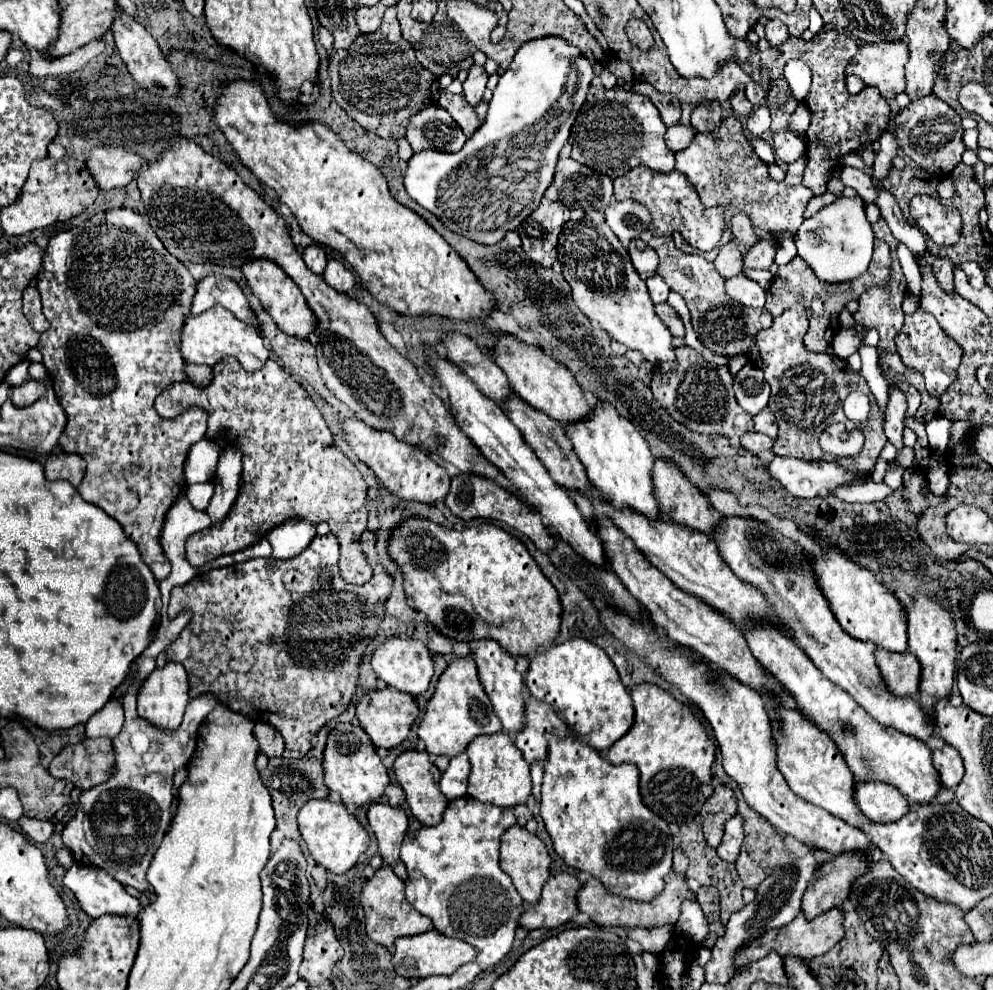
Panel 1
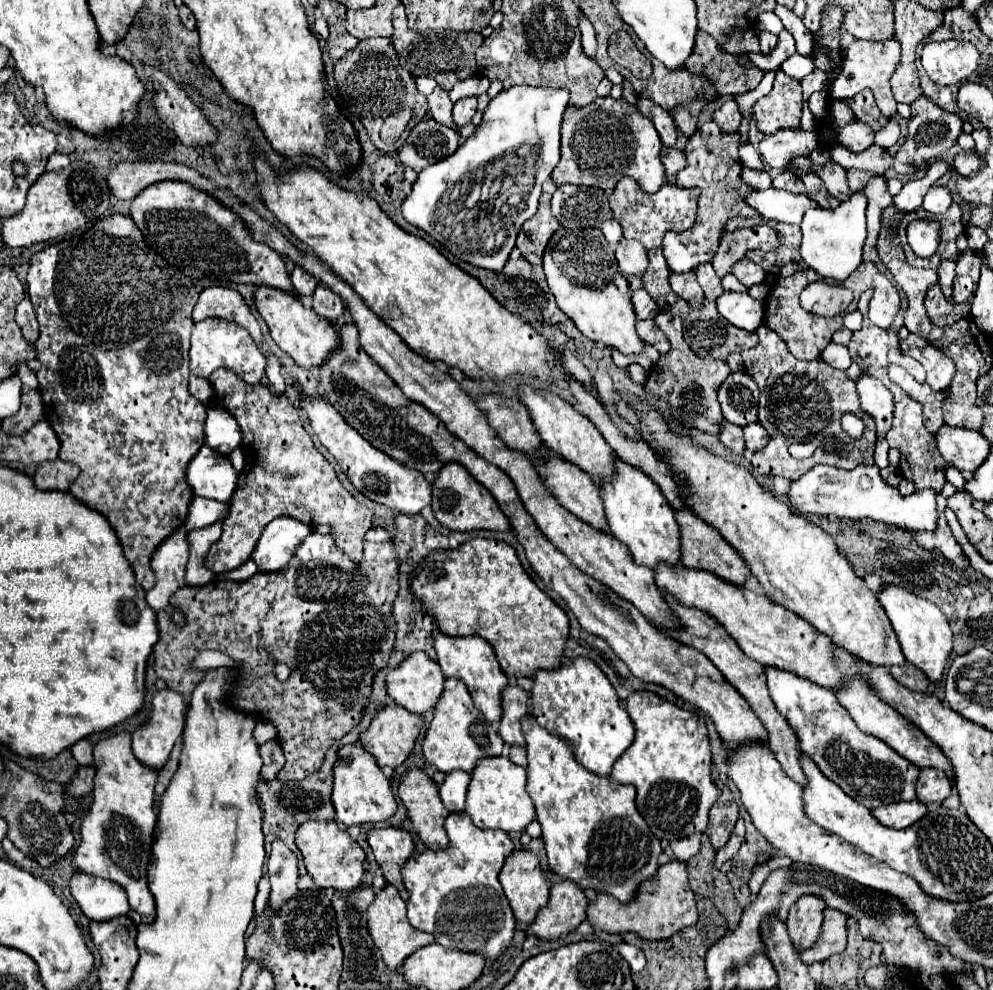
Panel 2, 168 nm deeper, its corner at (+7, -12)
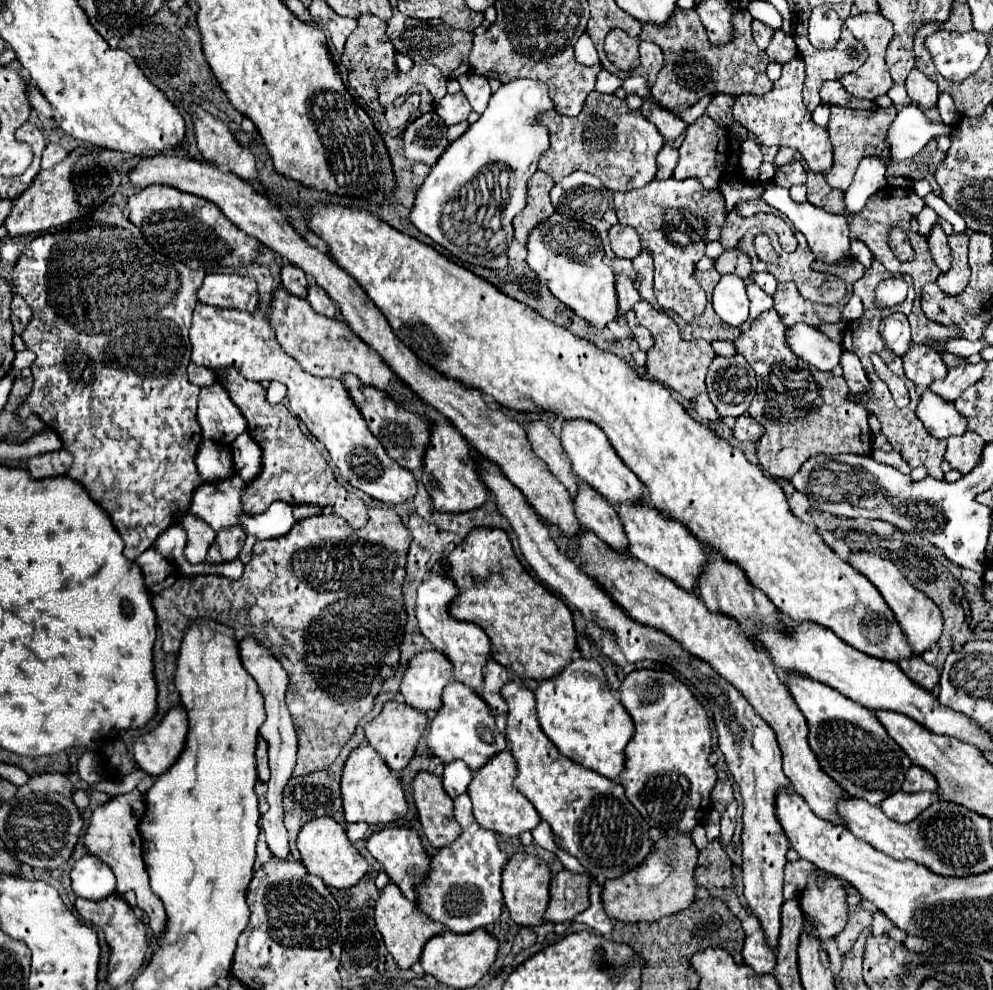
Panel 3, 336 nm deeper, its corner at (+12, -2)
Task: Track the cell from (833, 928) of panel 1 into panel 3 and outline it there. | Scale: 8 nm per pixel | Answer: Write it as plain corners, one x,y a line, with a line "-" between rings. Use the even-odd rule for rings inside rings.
820,875
820,879
808,879
808,887
800,897
802,909
812,915
814,933
820,941
836,937
848,921
846,885
834,875

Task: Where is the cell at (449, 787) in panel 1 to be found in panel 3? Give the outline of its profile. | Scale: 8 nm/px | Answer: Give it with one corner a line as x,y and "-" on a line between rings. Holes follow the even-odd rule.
452,761
446,765
444,769
444,789
446,793
454,799
458,797
460,793
466,793
468,791
468,785
472,781
474,773
470,771
470,767
466,767
466,763
460,763
460,761

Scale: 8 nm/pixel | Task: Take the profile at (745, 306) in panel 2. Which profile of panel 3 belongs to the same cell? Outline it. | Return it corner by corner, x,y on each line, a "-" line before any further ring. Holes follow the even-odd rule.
724,275
718,281
714,289
714,311
732,327
740,327
748,319
746,285
738,275

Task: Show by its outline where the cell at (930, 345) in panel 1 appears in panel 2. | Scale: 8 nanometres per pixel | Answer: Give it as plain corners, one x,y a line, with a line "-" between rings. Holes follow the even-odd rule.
911,333
907,341
901,341
901,349
903,353
911,355
925,367
927,385
933,391
945,391
949,387
955,375
955,365
945,353
941,353
939,349
933,349
933,345
929,345
925,339
917,337
915,333

